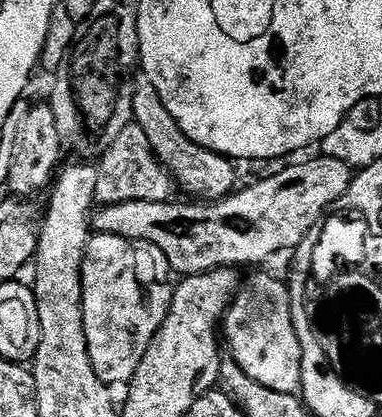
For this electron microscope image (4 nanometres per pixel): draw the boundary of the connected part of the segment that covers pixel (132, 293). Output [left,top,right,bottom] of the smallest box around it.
[81,234,173,385]

